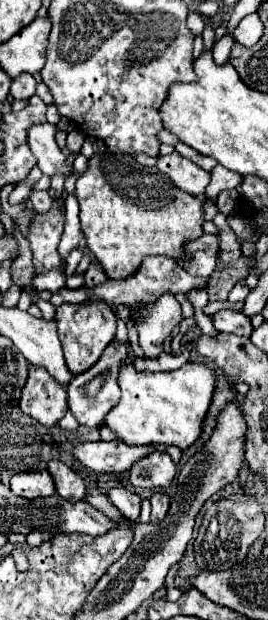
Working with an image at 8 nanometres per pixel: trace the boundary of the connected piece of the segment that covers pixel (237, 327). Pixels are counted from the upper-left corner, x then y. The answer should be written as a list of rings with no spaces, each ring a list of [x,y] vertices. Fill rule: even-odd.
[[[220,310],[212,316],[212,324],[218,332],[232,332],[238,336],[250,336],[252,324],[250,318],[246,318],[242,312],[236,310]]]

